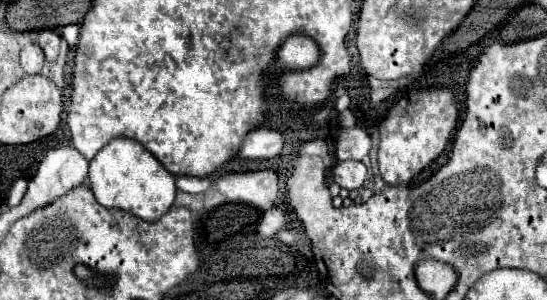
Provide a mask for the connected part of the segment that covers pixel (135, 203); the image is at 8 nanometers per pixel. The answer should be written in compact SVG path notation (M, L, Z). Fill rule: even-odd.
M114 138L106 148L102 148L90 162L88 186L94 198L106 208L126 210L146 222L156 222L162 214L170 210L176 196L174 176L136 140Z

